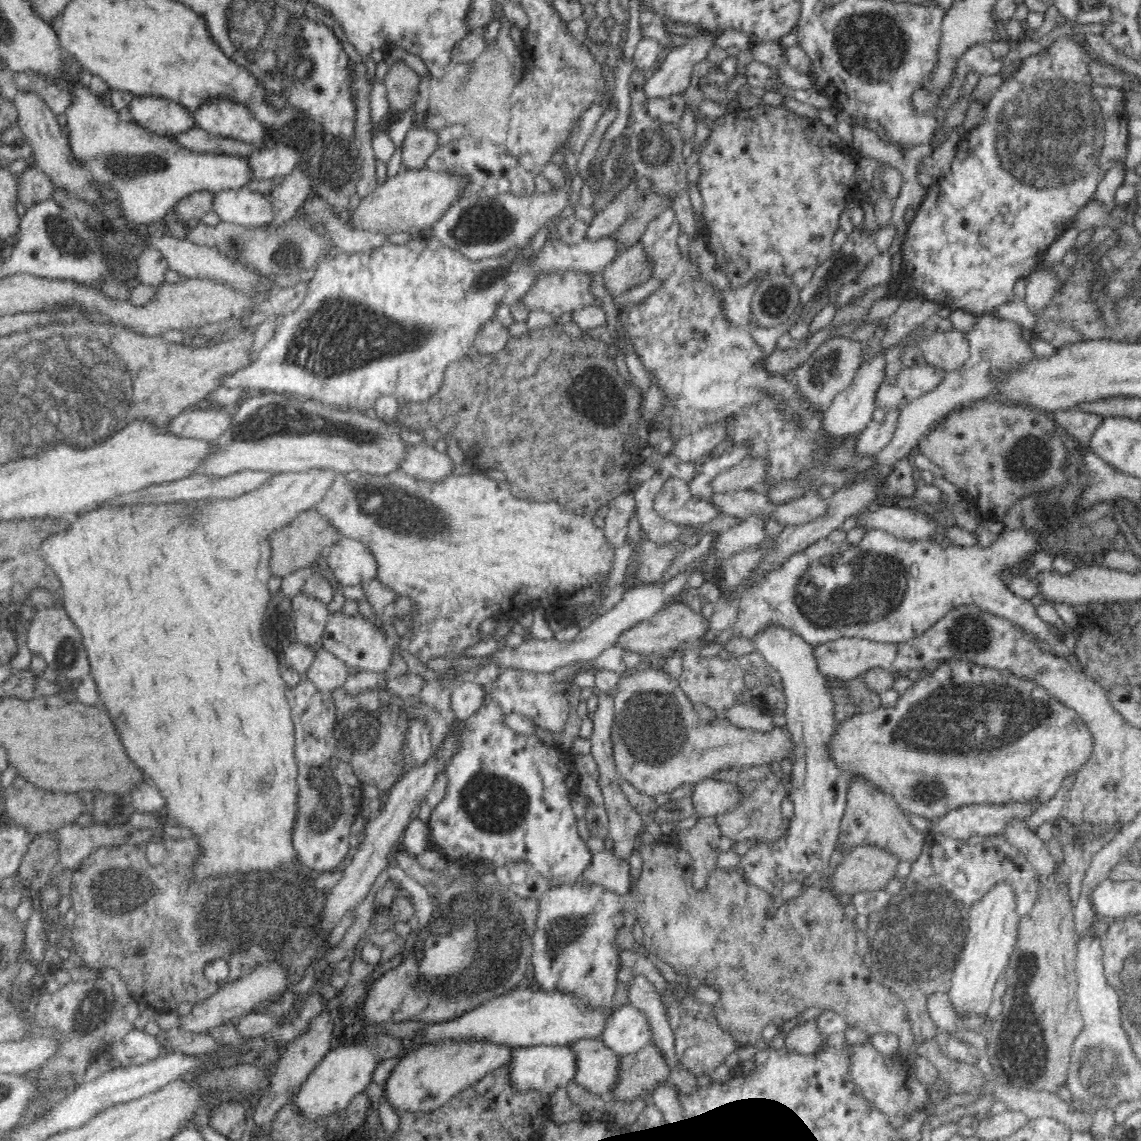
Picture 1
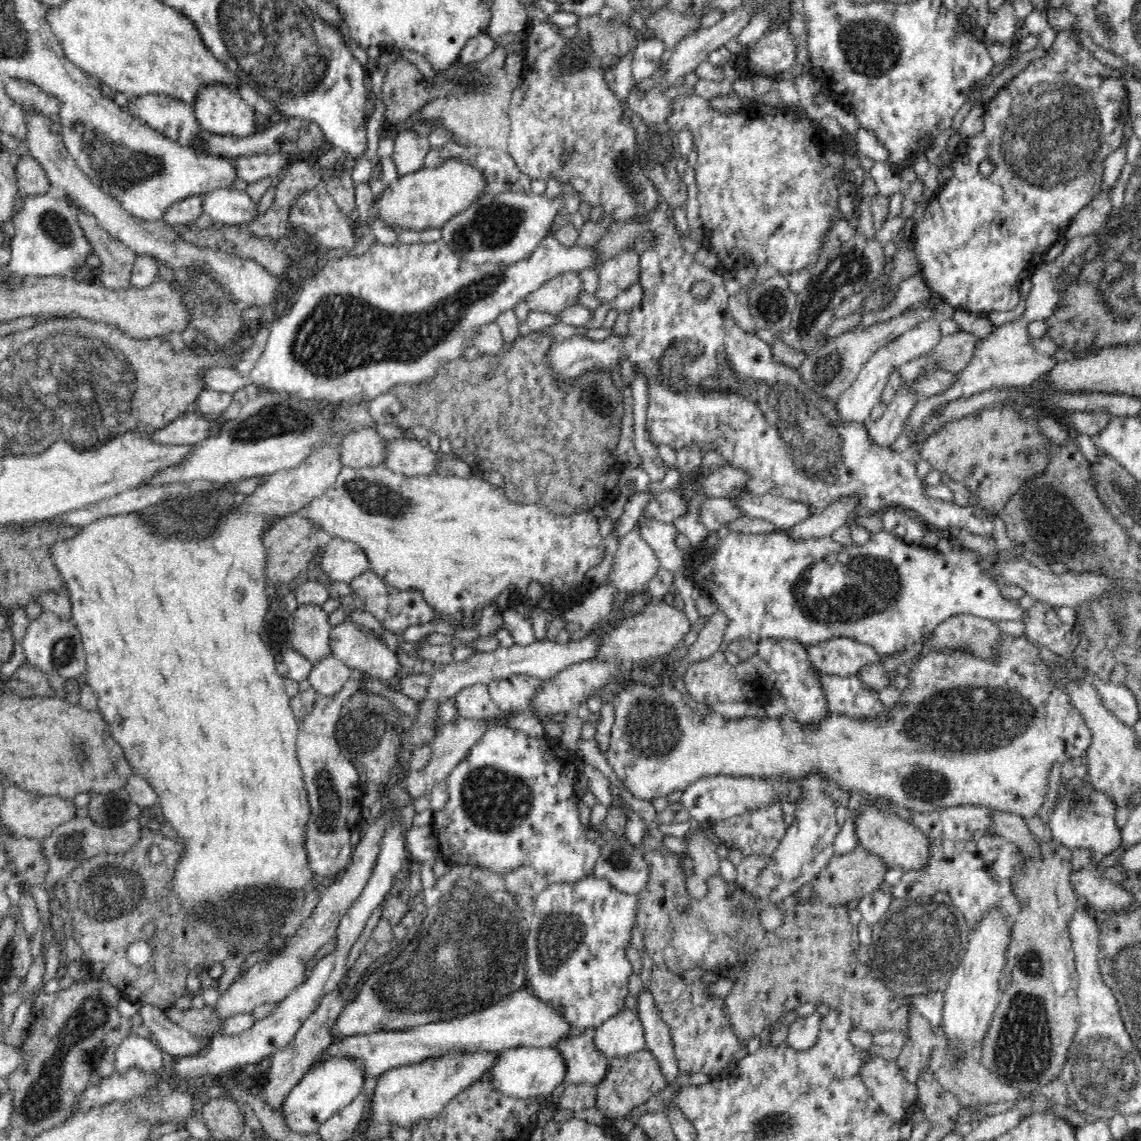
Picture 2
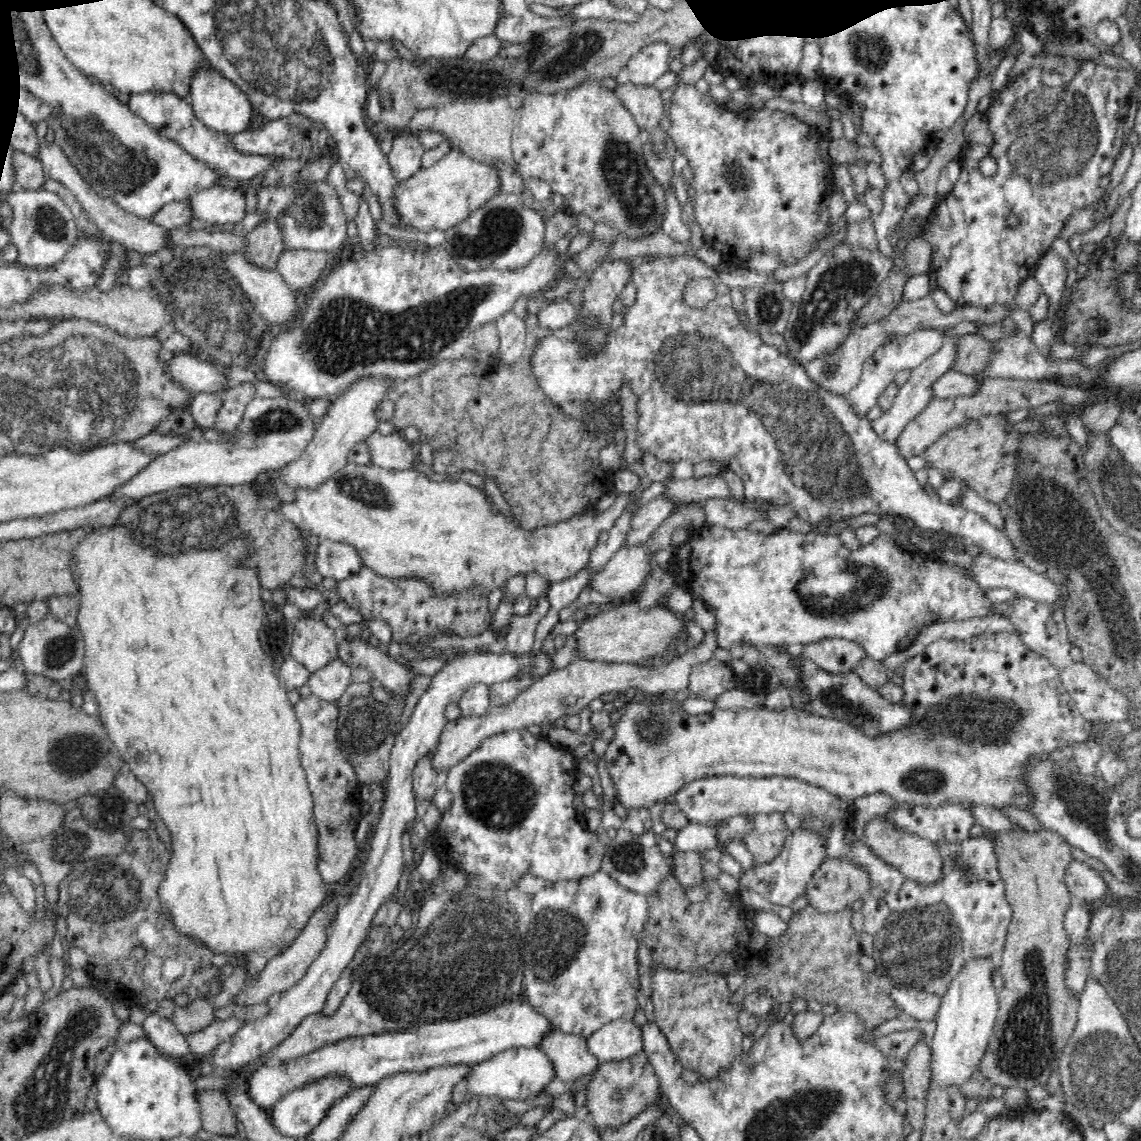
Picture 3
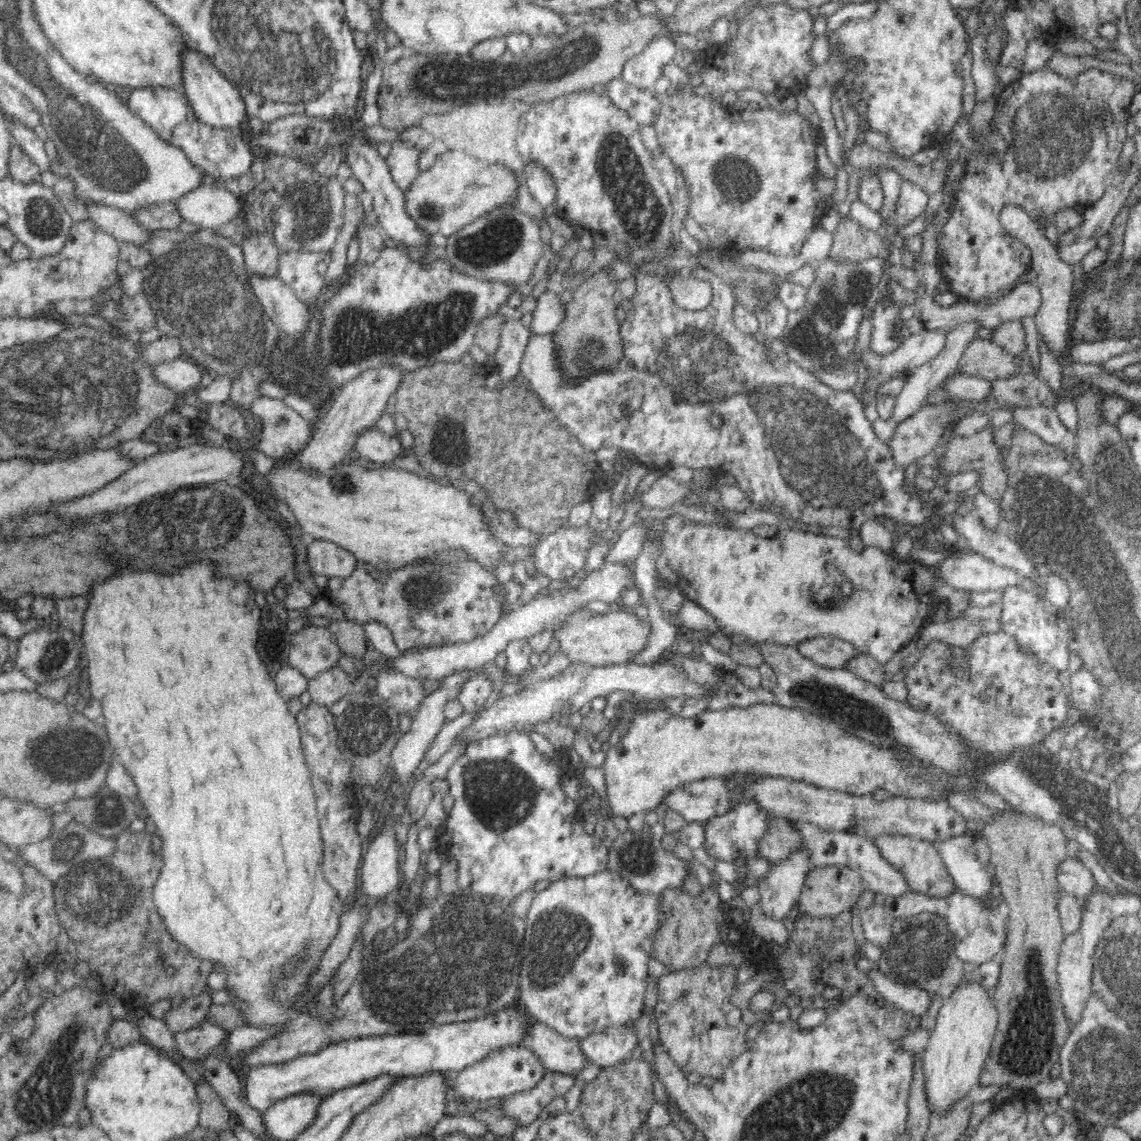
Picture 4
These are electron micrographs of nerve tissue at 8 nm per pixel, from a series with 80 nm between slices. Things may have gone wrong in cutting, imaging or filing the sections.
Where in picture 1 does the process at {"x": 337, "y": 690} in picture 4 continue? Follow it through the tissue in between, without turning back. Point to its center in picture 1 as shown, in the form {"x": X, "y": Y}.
{"x": 329, "y": 674}

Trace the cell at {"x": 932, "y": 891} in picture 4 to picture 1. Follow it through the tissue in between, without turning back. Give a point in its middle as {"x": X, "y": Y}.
{"x": 872, "y": 817}

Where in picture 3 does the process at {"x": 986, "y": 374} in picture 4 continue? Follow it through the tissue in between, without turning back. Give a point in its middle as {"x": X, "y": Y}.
{"x": 974, "y": 353}

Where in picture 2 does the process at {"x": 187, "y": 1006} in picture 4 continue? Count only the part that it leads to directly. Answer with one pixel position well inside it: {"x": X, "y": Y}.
{"x": 202, "y": 1023}

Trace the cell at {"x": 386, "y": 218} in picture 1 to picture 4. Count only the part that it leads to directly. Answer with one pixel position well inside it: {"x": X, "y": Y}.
{"x": 459, "y": 188}

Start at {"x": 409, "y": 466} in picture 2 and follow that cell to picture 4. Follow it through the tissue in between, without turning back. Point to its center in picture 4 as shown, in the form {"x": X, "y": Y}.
{"x": 376, "y": 446}

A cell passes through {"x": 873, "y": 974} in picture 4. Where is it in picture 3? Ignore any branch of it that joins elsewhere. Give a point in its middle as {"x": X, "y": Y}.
{"x": 922, "y": 1005}

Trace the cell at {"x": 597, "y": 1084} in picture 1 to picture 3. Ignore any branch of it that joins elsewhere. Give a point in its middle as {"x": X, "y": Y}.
{"x": 573, "y": 1059}

